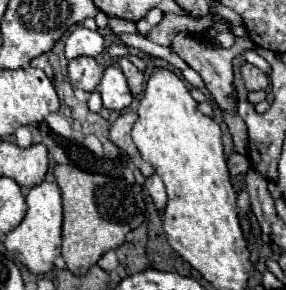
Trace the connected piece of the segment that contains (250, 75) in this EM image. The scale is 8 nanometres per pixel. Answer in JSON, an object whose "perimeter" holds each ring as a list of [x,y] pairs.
{"perimeter":[[[248,62],[242,64],[240,72],[242,72],[242,78],[244,78],[244,84],[246,84],[248,92],[252,92],[252,90],[266,90],[268,84],[270,84],[268,76],[262,70],[258,70],[256,66],[248,64]]]}

